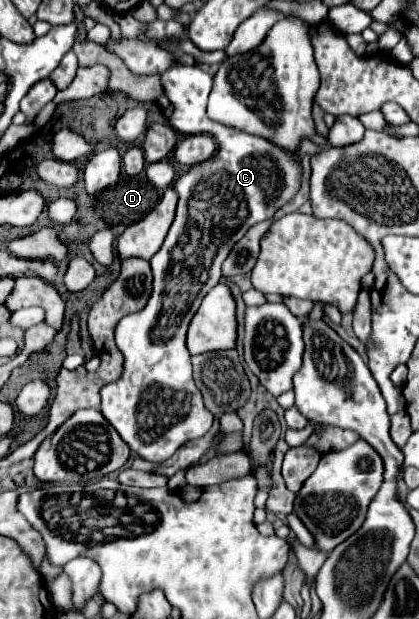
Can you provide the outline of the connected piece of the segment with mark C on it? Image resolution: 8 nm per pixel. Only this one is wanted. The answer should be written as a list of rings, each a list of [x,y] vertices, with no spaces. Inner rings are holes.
[[[174,65],[172,69],[162,73],[162,83],[170,103],[174,105],[174,115],[168,119],[170,127],[174,127],[174,123],[184,123],[182,127],[184,135],[208,133],[216,139],[218,151],[214,153],[214,157],[194,165],[174,183],[174,189],[180,195],[176,219],[166,235],[162,249],[150,259],[154,273],[152,299],[148,301],[144,311],[126,315],[116,325],[116,345],[124,353],[124,375],[120,381],[102,387],[102,413],[106,415],[106,419],[128,443],[132,453],[154,463],[170,459],[186,441],[202,437],[206,429],[212,427],[214,417],[204,407],[202,395],[194,385],[190,353],[186,347],[186,333],[194,313],[198,311],[206,293],[220,281],[222,261],[228,257],[236,241],[240,241],[240,237],[252,225],[272,219],[274,213],[300,191],[302,183],[302,161],[298,151],[284,151],[282,147],[274,145],[272,141],[260,135],[252,135],[242,129],[222,125],[206,115],[208,95],[214,83],[206,71],[198,67]]]

